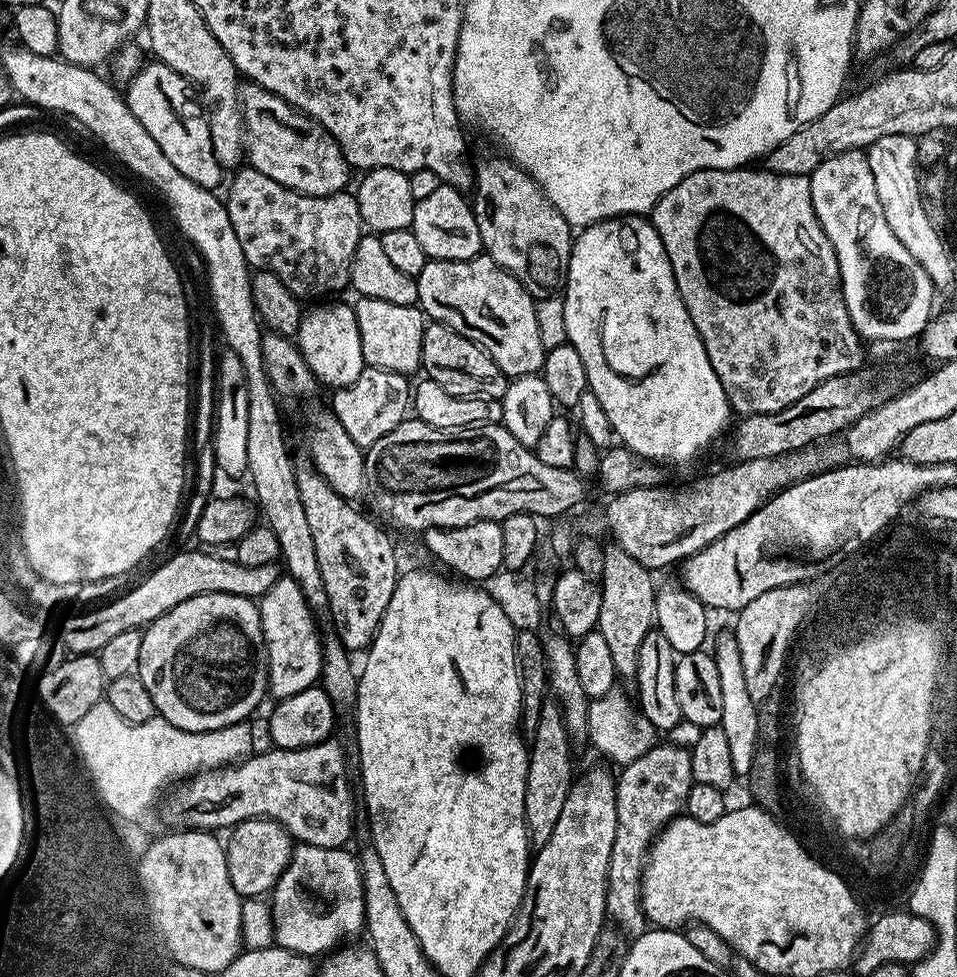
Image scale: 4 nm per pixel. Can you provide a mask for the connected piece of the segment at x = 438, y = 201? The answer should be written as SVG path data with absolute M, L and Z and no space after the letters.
M440 183L438 190L416 201L411 230L430 260L469 260L481 255L482 234L478 234L469 197L449 184Z

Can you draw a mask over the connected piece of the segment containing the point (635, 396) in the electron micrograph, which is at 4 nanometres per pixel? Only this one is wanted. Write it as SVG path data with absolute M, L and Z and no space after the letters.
M613 216L611 220L600 220L596 224L589 224L587 228L579 229L572 241L572 257L568 279L564 281L562 289L562 299L566 310L568 343L574 346L574 350L578 350L582 366L586 366L588 387L598 398L598 402L602 402L602 410L606 410L606 418L610 418L610 426L616 431L617 441L623 447L661 466L688 464L699 452L706 451L724 431L724 435L729 431L730 405L722 390L722 382L718 382L718 374L714 374L714 366L710 366L710 358L706 358L706 346L702 346L702 338L698 330L694 330L694 322L690 322L690 314L674 282L674 270L670 266L666 246L662 246L662 238L651 219L644 216Z

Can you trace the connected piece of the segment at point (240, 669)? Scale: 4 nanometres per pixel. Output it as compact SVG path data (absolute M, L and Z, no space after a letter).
M198 594L194 598L190 598L186 602L182 602L178 606L174 606L174 610L170 610L166 614L162 614L158 619L153 620L151 624L147 625L143 629L144 637L142 638L142 654L140 655L140 667L138 669L138 675L140 680L145 684L146 689L149 690L151 698L153 698L153 704L156 707L159 719L170 722L174 726L178 726L182 730L187 732L209 732L210 730L218 730L219 728L225 728L231 724L242 724L249 719L248 715L263 702L264 696L266 700L266 693L268 692L268 651L266 650L266 642L264 641L264 635L262 634L262 622L260 621L260 610L256 600L247 600L244 596L238 594Z

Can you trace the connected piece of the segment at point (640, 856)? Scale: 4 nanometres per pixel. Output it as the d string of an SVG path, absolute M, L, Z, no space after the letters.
M657 743L636 761L623 765L616 776L618 826L614 830L614 846L610 850L605 913L611 923L629 938L641 936L646 930L644 907L640 904L640 879L644 877L644 861L648 858L648 849L652 847L652 841L664 831L664 827L684 812L686 794L690 794L693 782L691 751L687 747L679 748L676 744Z

